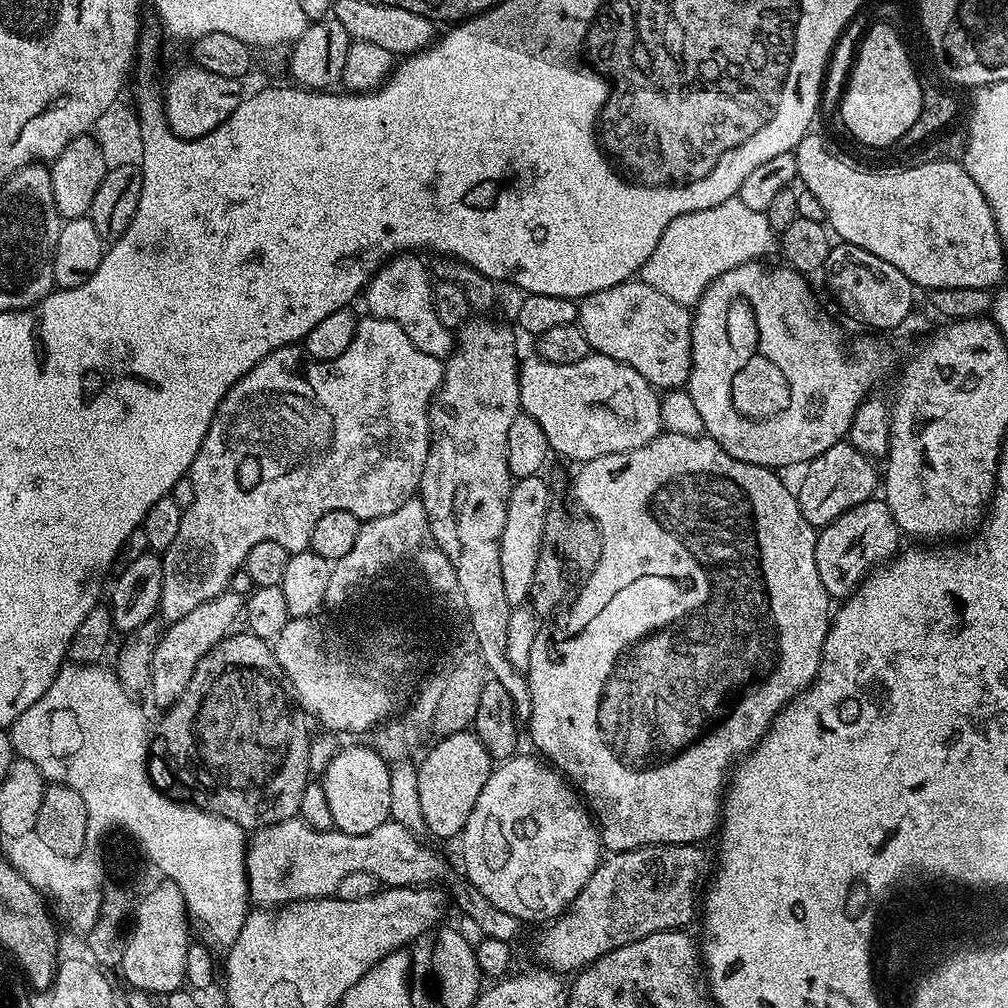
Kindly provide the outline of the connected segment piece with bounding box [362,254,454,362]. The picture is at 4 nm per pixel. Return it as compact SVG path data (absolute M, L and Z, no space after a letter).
M401 254L389 258L369 280L362 300L368 303L367 311L371 315L398 322L398 326L406 330L410 342L414 342L418 350L423 350L443 362L452 353L454 332L453 329L442 326L442 322L438 322L438 314L434 314L430 268L427 263L423 264L420 258L416 254Z

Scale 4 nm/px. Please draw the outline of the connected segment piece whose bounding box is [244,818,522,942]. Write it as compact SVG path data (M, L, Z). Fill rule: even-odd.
M299 818L283 820L251 833L246 844L248 899L261 908L296 904L299 900L323 900L336 891L338 882L350 874L365 872L389 888L436 886L448 880L447 891L456 895L456 904L476 923L481 937L489 940L515 941L520 932L521 917L498 910L468 878L452 868L432 848L420 841L417 833L406 830L394 819L388 819L370 834L346 834L335 830L312 829Z

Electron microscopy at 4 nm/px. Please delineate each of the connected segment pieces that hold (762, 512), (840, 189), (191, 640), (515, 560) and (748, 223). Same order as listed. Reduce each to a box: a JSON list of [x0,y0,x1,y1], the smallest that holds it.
[[526,430,830,853],[794,130,1006,290],[150,590,245,710],[500,475,554,606],[639,198,778,309]]

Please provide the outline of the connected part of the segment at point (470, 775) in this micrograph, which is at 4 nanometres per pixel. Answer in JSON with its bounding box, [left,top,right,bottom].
[416,731,494,840]

